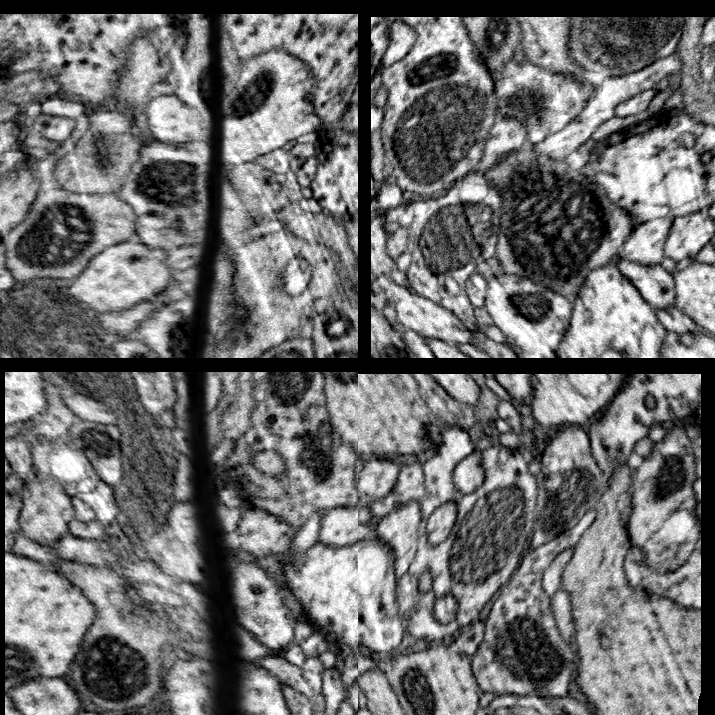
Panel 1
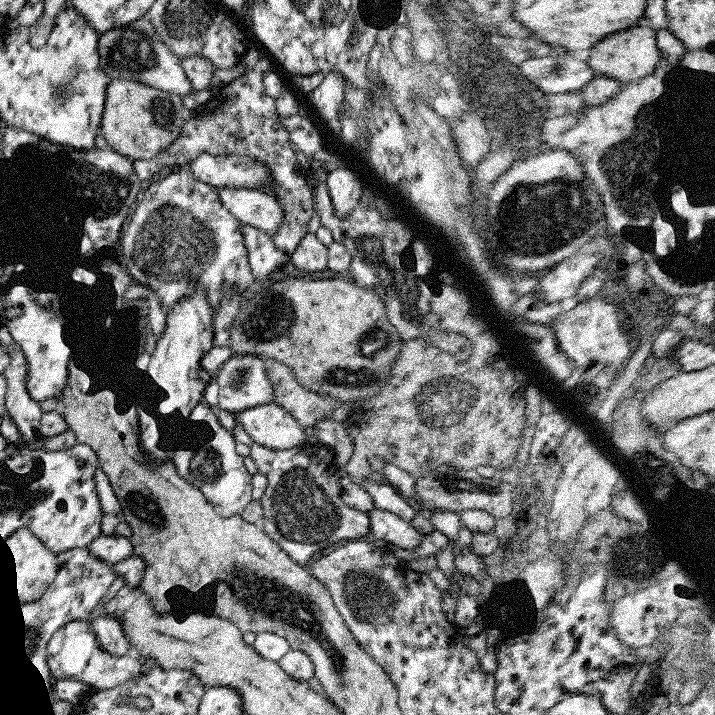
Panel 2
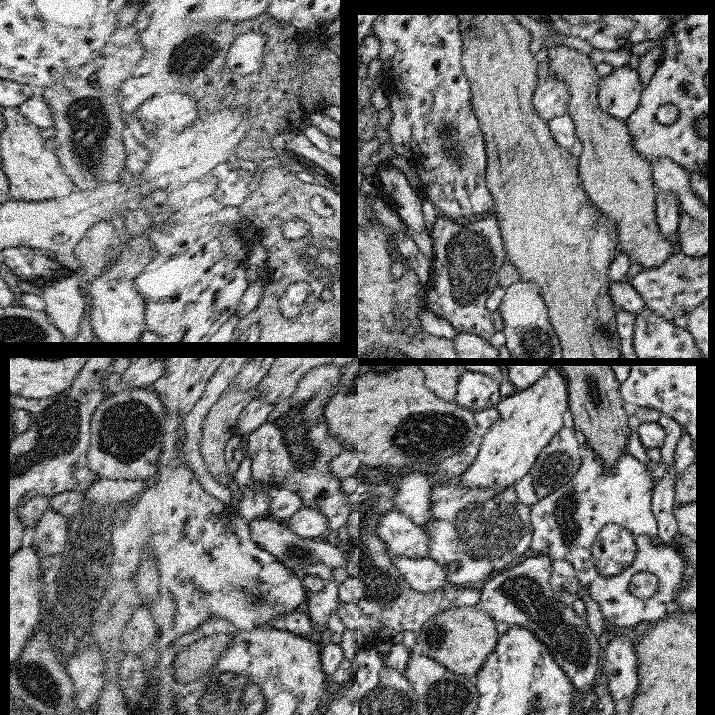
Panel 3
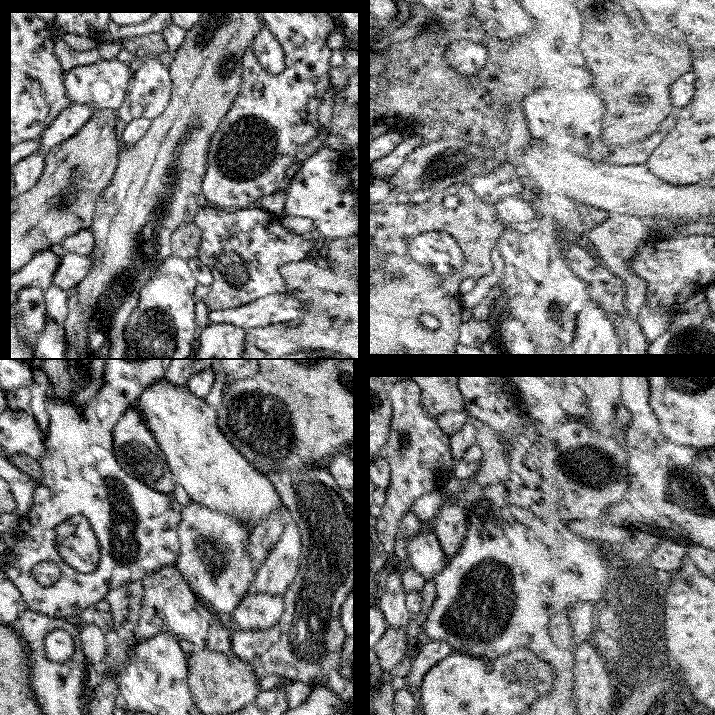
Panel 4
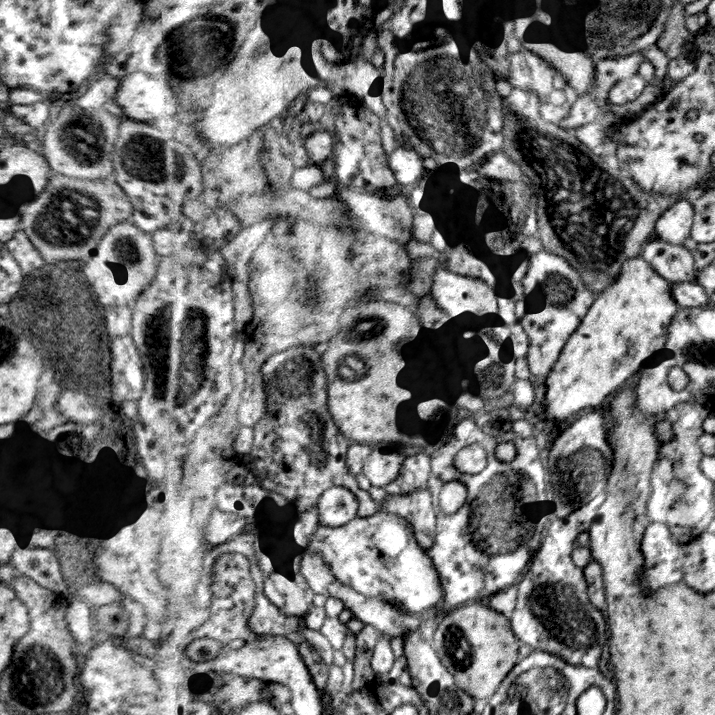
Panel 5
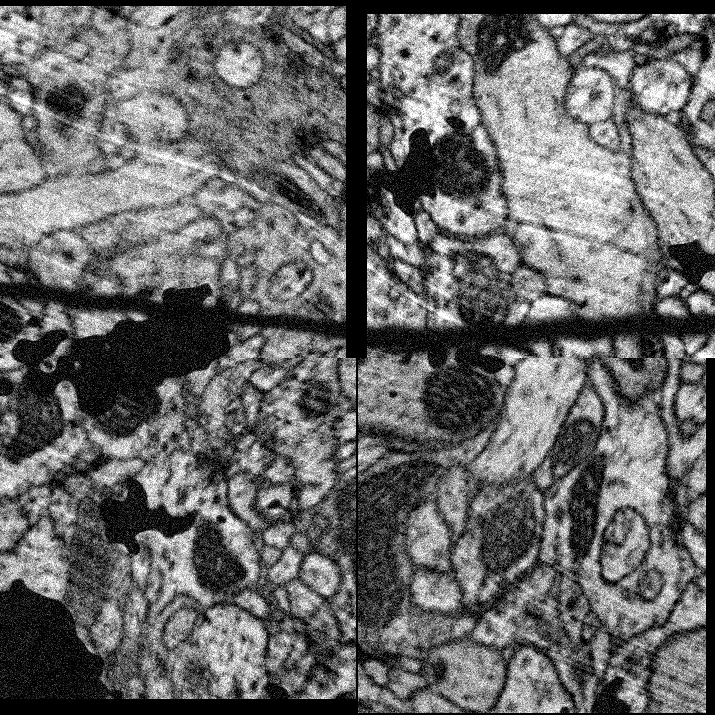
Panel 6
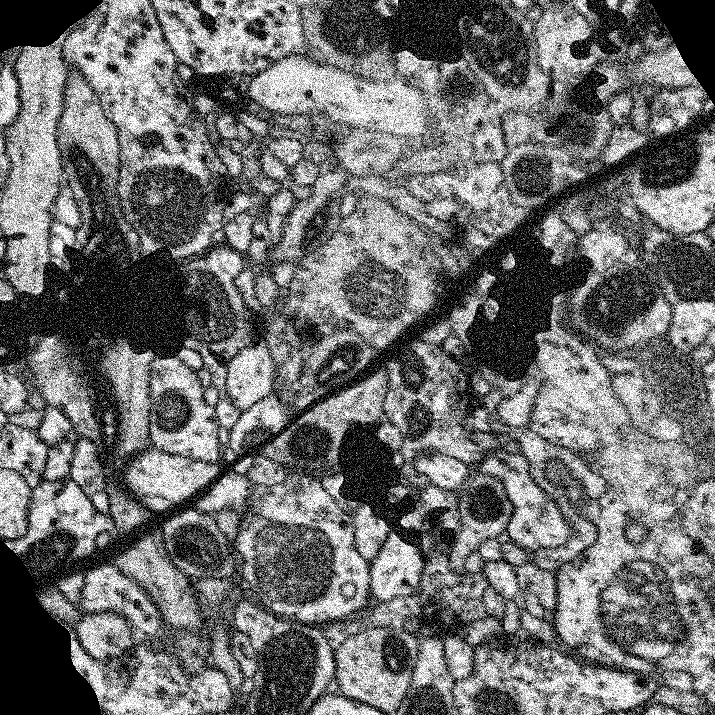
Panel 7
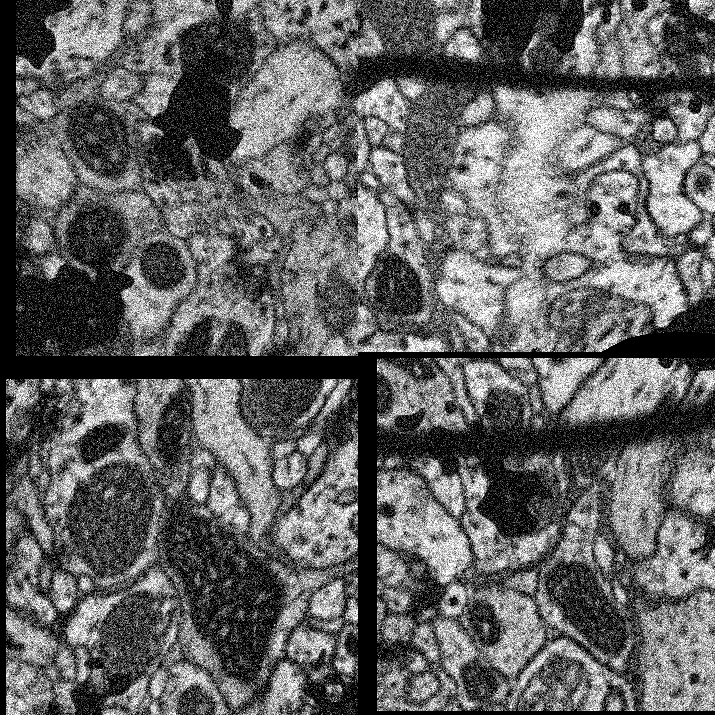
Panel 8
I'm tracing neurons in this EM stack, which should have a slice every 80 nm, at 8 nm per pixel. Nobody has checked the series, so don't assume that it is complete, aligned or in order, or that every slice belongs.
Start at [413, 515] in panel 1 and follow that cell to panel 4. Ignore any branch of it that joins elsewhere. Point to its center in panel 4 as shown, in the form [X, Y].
[280, 568]

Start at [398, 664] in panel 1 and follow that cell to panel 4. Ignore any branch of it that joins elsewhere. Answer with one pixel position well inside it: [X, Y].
[219, 683]

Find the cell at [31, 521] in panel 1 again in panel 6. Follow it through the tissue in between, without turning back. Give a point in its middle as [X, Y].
[4, 524]

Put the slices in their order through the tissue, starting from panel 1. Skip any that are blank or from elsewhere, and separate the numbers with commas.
1, 5, 8, 7, 2, 3, 6, 4

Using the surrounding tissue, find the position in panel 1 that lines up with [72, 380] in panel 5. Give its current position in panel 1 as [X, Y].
[85, 384]

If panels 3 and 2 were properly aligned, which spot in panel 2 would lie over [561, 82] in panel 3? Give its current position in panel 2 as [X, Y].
[287, 691]

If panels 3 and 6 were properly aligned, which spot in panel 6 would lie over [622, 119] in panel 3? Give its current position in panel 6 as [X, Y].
[666, 116]

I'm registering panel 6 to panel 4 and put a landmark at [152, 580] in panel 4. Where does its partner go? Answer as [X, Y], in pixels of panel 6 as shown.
[551, 580]

